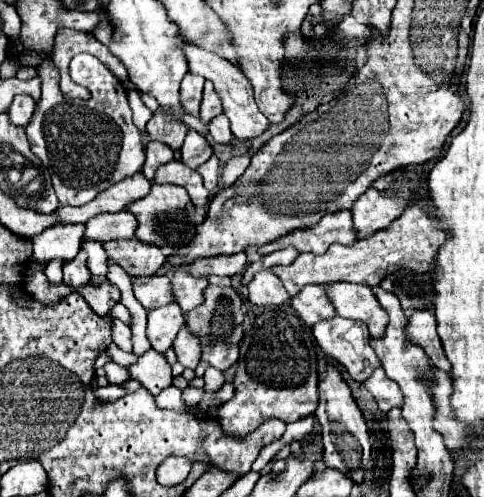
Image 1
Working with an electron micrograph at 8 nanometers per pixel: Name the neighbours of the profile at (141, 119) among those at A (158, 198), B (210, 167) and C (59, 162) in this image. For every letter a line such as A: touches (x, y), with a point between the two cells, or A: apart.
A: apart
B: apart
C: touches (133, 121)

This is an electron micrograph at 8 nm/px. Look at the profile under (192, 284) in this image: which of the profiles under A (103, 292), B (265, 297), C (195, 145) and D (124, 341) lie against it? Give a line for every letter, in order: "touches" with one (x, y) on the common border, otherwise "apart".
A: apart
B: apart
C: apart
D: apart

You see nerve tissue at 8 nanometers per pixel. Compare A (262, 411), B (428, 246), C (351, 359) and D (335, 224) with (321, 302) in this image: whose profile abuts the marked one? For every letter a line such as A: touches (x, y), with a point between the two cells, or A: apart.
A: touches (298, 316)
B: touches (304, 286)
C: touches (323, 319)
D: apart

